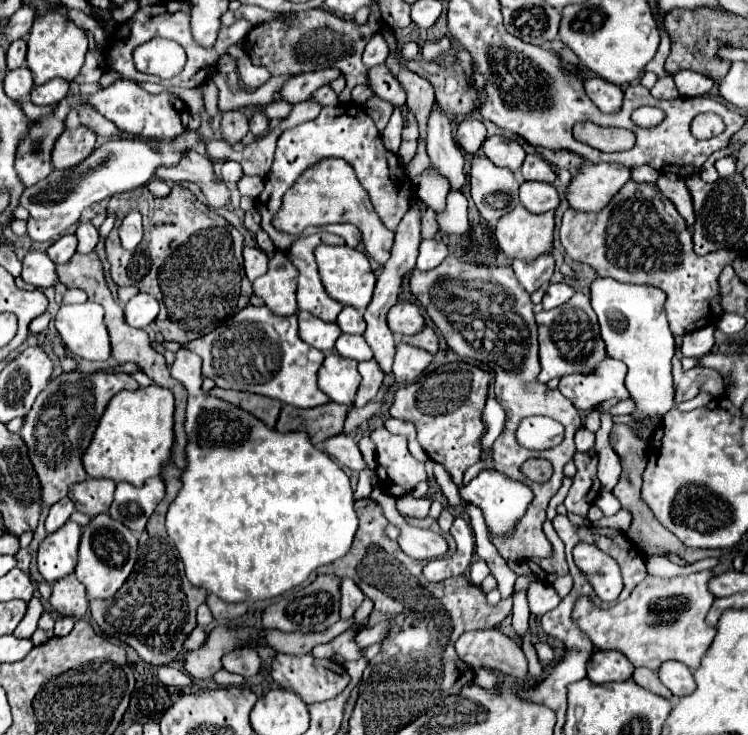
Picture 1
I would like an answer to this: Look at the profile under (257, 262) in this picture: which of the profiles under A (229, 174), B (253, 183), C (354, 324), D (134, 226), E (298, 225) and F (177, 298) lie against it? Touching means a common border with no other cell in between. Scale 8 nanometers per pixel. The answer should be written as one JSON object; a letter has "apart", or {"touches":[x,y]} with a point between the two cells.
{"A":"apart","B":"apart","C":"apart","D":"apart","E":"apart","F":{"touches":[243,266]}}

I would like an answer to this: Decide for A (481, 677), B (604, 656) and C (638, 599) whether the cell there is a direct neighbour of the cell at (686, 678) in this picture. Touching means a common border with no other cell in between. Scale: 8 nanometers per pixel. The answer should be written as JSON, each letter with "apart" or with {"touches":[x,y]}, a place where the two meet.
{"A":"apart","B":"apart","C":{"touches":[677,661]}}

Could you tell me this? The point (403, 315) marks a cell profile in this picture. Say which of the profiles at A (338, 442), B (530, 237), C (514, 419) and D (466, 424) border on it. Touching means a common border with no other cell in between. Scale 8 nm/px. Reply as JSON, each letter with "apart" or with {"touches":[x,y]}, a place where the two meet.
{"A":"apart","B":"apart","C":{"touches":[422,310]},"D":"apart"}

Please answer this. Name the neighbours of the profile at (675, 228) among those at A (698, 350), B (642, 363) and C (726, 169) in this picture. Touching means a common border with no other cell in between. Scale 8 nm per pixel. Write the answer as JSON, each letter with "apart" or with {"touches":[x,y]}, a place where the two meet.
{"A":{"touches":[699,328]},"B":{"touches":[647,285]},"C":"apart"}

